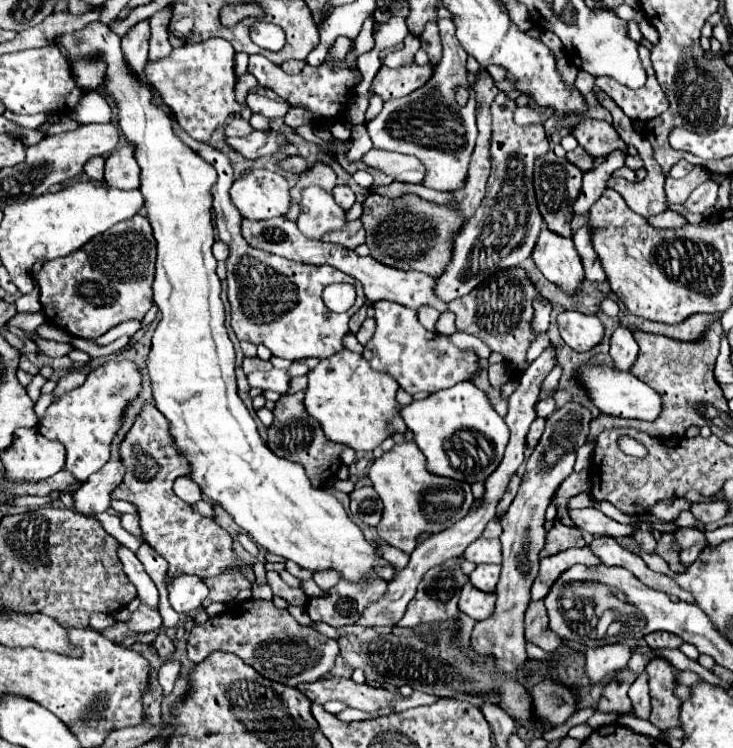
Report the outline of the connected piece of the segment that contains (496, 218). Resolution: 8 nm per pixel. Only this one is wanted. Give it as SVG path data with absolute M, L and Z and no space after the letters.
M499 91L491 105L493 137L491 137L491 175L487 181L487 195L477 213L463 227L463 233L455 239L451 261L441 277L435 281L435 295L441 301L453 301L467 295L483 279L491 277L499 269L509 269L531 257L539 231L545 227L537 209L533 189L533 163L537 157L549 151L549 139L543 125L517 125L513 113L517 103Z

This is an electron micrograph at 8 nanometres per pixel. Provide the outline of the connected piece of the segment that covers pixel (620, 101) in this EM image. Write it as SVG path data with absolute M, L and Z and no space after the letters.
M643 45L639 47L639 59L647 71L647 83L641 89L623 87L621 83L613 81L611 77L599 77L597 89L605 91L617 105L621 105L621 109L625 111L627 117L647 122L666 111L669 101L655 79L655 71L653 71L651 59L649 59L649 49Z

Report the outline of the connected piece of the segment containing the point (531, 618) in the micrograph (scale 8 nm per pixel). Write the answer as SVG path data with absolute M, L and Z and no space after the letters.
M533 601L525 613L525 641L541 647L543 651L555 651L561 639L547 625L547 611L543 601Z

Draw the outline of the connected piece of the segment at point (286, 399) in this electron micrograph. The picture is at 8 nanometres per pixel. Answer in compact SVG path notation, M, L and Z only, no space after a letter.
M303 391L295 393L295 395L283 395L277 403L275 403L275 409L273 409L273 425L269 427L269 439L267 439L267 445L269 449L279 455L279 457L285 457L289 461L295 461L295 463L301 463L307 471L307 477L311 481L311 485L315 487L325 487L327 481L331 479L331 473L335 475L335 469L339 471L341 467L341 451L347 449L347 445L339 445L335 441L329 441L319 423L305 411L303 407Z

